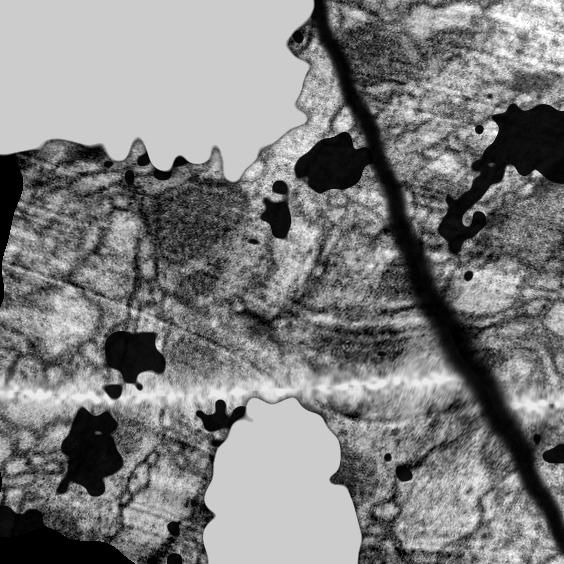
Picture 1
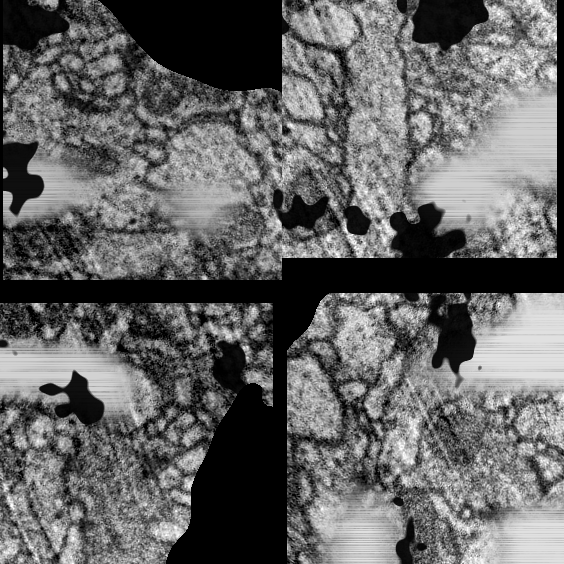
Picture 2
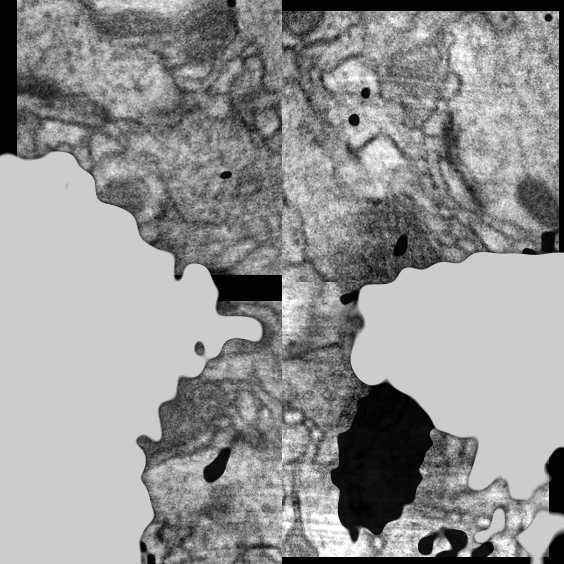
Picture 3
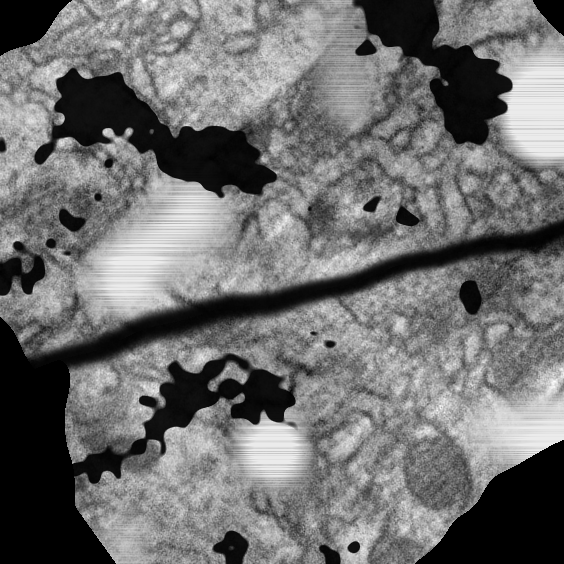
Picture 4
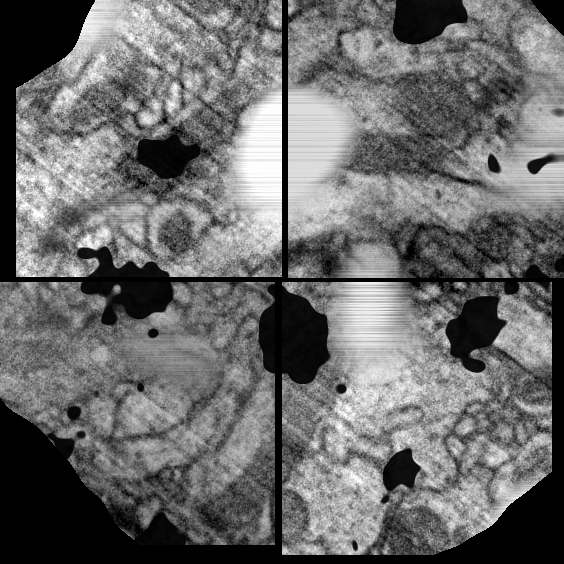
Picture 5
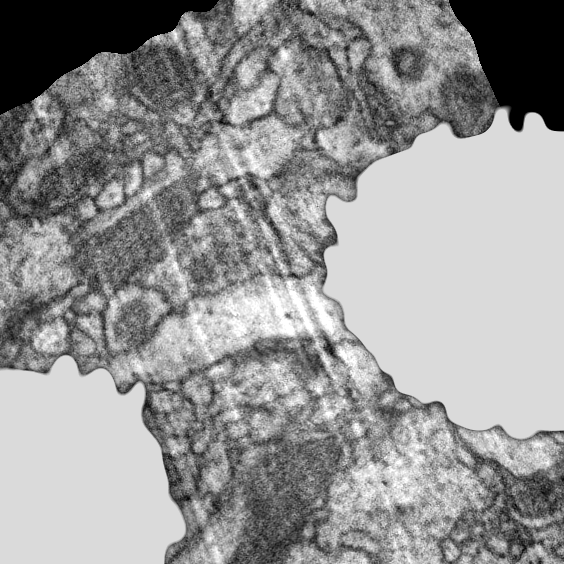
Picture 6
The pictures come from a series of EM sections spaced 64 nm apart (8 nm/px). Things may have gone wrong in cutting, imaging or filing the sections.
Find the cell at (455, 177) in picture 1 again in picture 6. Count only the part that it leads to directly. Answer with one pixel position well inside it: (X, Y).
(132, 314)

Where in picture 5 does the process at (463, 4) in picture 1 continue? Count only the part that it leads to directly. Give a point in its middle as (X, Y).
(95, 98)

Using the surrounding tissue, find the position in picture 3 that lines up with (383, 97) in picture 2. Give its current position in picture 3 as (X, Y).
(284, 149)

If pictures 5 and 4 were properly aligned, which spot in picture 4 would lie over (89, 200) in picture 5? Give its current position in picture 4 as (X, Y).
(561, 250)

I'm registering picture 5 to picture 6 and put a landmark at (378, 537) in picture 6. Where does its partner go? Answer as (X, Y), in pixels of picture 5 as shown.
(382, 441)

